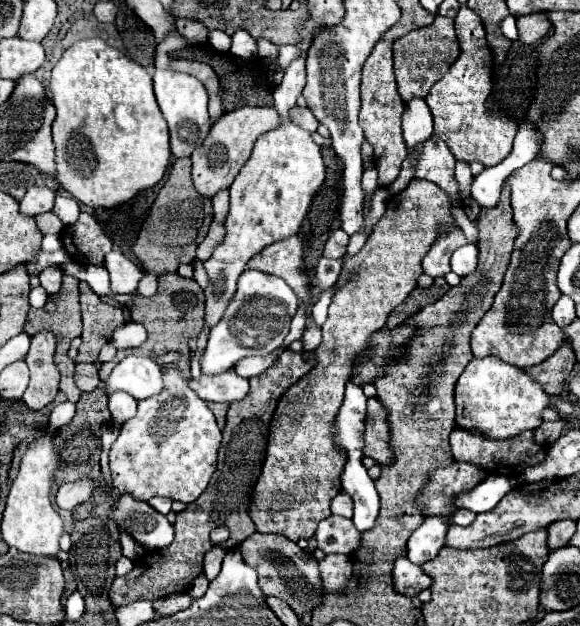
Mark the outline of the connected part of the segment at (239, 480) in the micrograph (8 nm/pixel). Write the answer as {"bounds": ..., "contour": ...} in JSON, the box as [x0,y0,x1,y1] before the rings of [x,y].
{"bounds":[109,350,315,606],"contour":[[[285,350],[269,370],[249,380],[251,382],[249,394],[243,400],[233,402],[229,406],[227,424],[223,428],[223,442],[217,456],[217,470],[213,472],[207,490],[195,502],[187,504],[183,512],[177,514],[175,540],[167,548],[145,552],[139,560],[135,560],[133,570],[127,576],[115,578],[109,590],[109,598],[115,606],[125,606],[135,600],[159,600],[175,592],[187,592],[189,584],[199,574],[203,574],[203,556],[211,548],[209,534],[217,526],[225,526],[231,532],[227,540],[227,550],[237,548],[247,536],[255,532],[255,524],[249,516],[249,504],[265,460],[271,414],[275,410],[279,394],[283,394],[295,380],[299,380],[299,376],[309,372],[313,364],[315,364],[313,356],[305,360],[303,354]]]}

